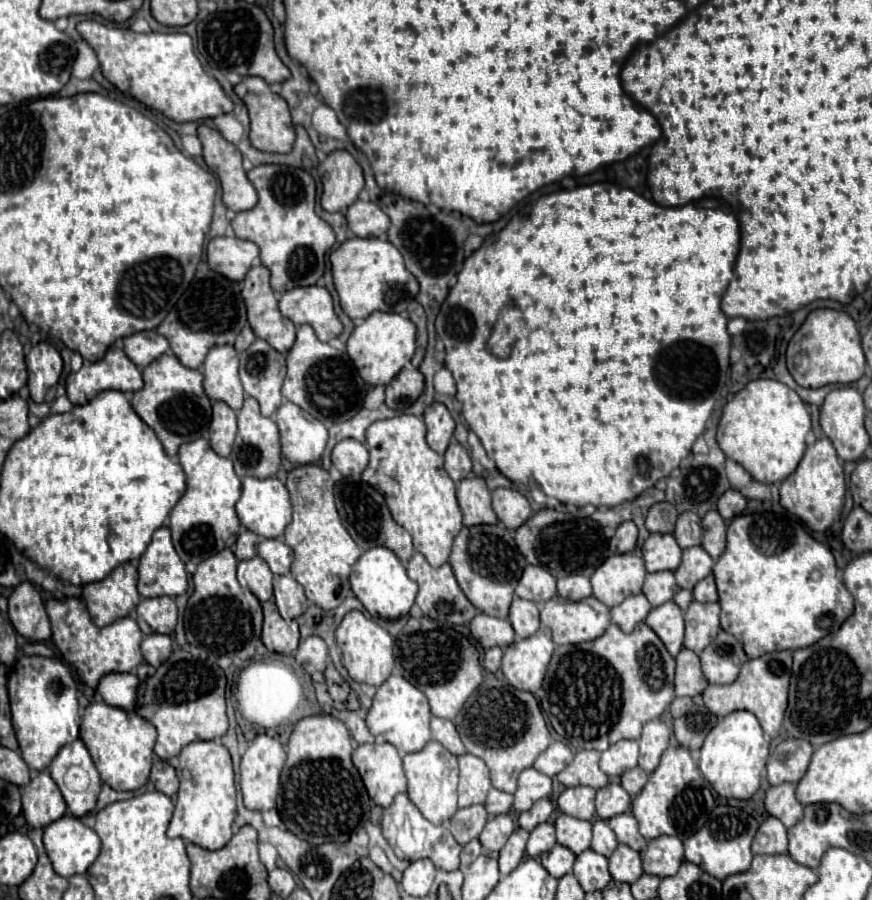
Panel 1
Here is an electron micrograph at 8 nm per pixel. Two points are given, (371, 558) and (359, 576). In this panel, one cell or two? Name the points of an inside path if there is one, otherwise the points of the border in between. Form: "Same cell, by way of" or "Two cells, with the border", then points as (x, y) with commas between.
Same cell, by way of (369, 569)

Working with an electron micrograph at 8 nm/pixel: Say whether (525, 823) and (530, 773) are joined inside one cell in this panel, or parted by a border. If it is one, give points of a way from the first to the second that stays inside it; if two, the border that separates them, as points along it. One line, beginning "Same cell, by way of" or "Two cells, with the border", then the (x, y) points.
Two cells, with the border (516, 815), (519, 815), (524, 811), (528, 811), (530, 807), (534, 806), (534, 803), (536, 803), (536, 801), (544, 799)

